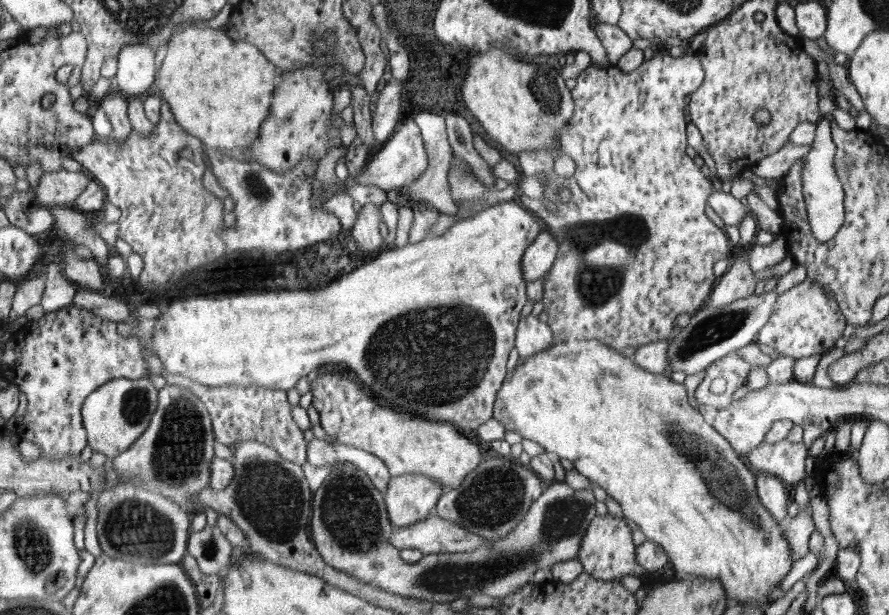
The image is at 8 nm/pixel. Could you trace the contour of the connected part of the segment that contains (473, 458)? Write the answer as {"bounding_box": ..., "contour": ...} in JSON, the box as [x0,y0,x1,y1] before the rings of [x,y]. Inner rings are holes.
{"bounding_box":[310,374,482,490],"contour":[[[319,374],[311,382],[310,391],[311,405],[318,411],[324,431],[340,444],[378,456],[394,477],[408,473],[424,474],[434,478],[434,482],[442,482],[442,487],[449,490],[460,487],[465,476],[482,462],[480,448],[472,444],[468,437],[464,440],[452,424],[410,418],[405,411],[400,414],[384,408],[378,400],[368,396],[360,384],[342,374]]]}

